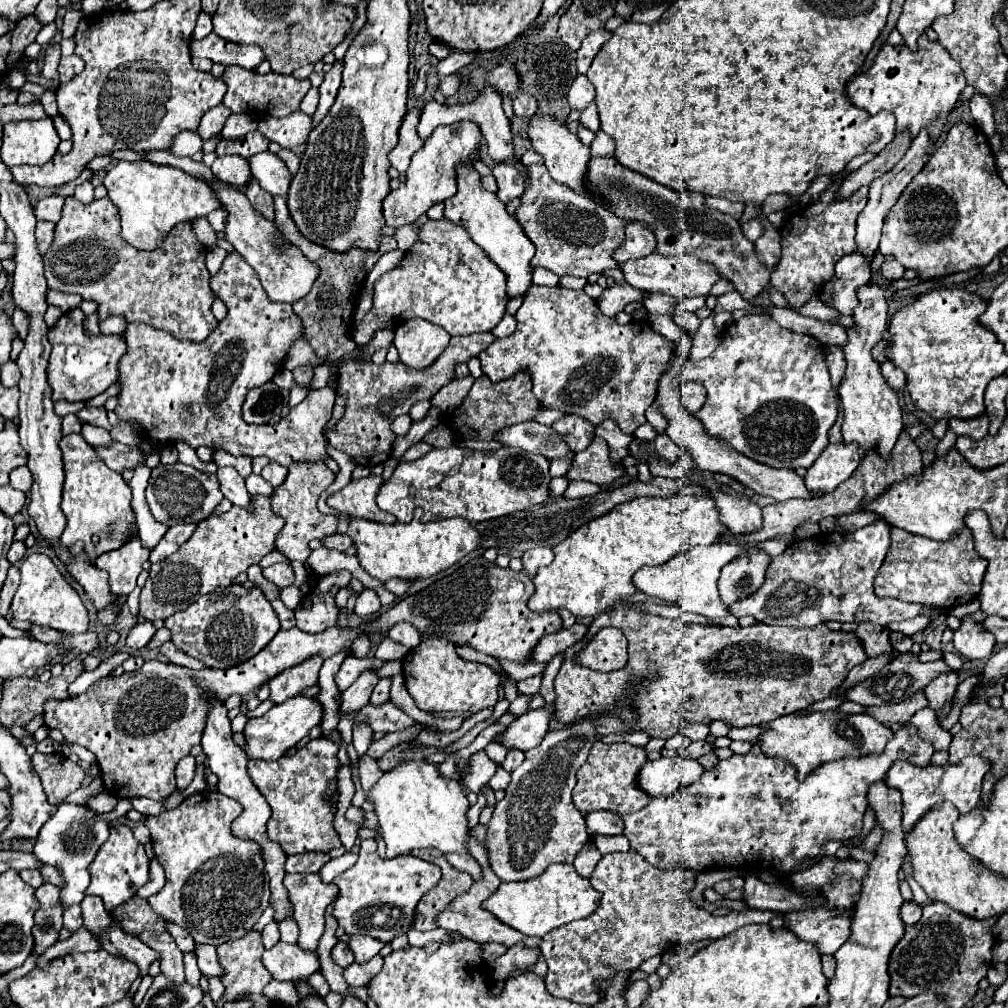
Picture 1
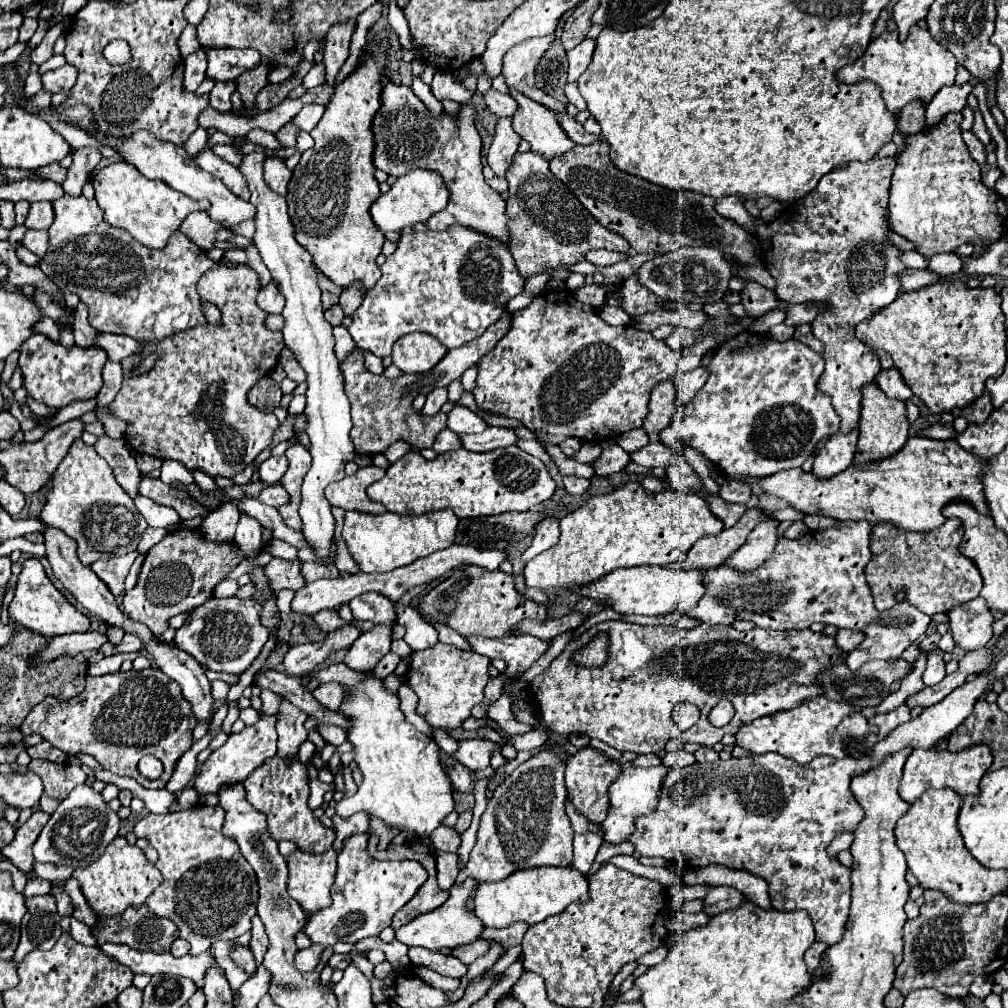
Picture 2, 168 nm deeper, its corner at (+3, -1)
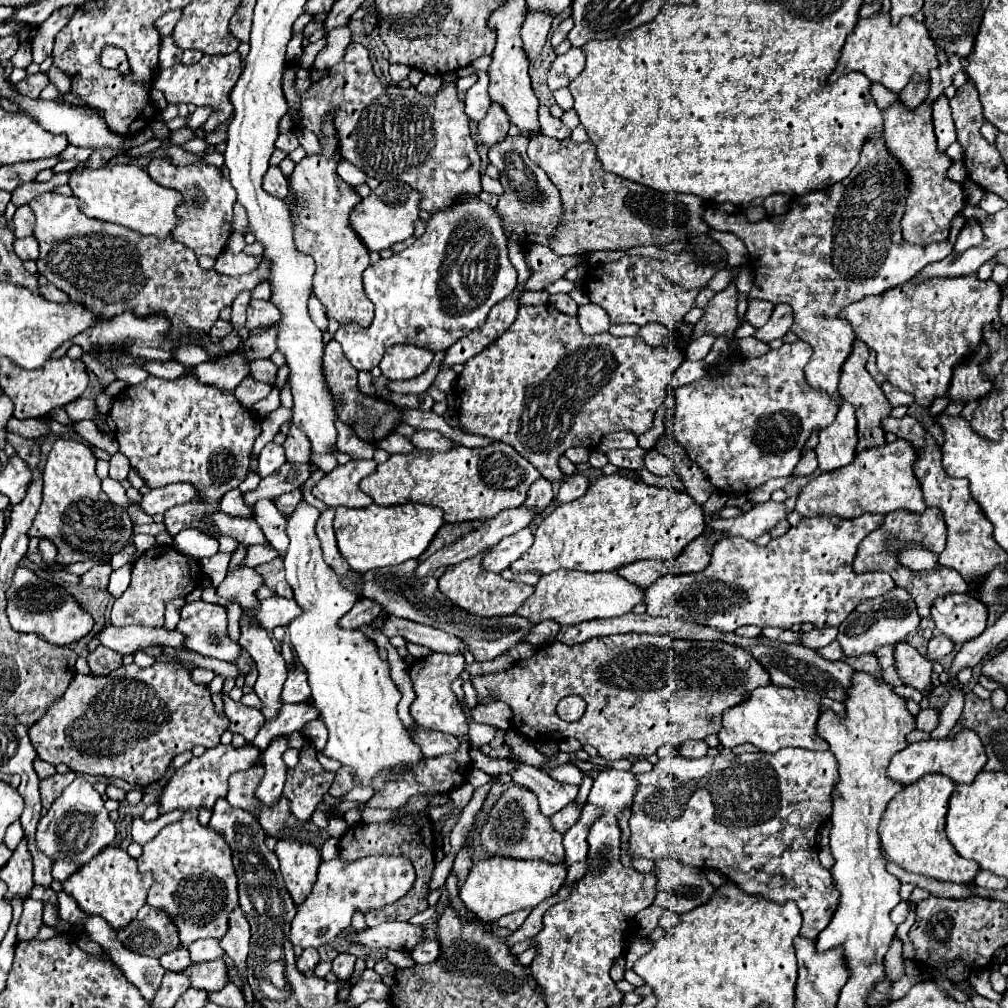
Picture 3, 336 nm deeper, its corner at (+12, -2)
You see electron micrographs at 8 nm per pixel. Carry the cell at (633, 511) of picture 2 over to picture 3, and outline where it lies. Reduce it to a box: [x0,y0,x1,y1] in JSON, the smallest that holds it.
[512,470,704,574]

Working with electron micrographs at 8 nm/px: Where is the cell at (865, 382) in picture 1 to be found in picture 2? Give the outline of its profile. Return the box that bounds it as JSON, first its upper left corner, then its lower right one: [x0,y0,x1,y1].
[715,157,905,433]

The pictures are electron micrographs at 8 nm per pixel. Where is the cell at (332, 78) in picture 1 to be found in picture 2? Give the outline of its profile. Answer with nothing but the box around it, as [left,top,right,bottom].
[323,19,355,87]

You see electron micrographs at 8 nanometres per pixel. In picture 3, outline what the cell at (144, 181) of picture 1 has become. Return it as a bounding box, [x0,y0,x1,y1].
[68,164,182,238]

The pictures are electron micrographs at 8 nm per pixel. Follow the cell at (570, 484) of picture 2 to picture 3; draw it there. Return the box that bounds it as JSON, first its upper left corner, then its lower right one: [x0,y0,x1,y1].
[454,304,684,482]

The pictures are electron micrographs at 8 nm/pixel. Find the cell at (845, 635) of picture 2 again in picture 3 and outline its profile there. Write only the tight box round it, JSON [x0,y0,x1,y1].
[800,626,838,650]

